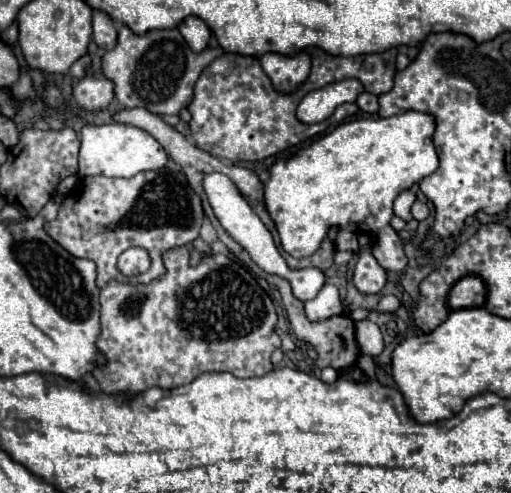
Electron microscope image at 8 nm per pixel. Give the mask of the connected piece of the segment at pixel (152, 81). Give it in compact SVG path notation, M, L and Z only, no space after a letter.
M120 26L118 30L118 42L112 50L108 50L102 56L102 72L106 78L114 82L116 100L122 108L146 108L158 116L162 114L178 114L182 108L186 108L192 100L194 82L198 80L200 72L222 54L222 48L206 48L202 54L194 54L190 46L186 46L186 40L180 38L180 32L176 28L172 30L152 30L146 34L134 34L128 26Z

